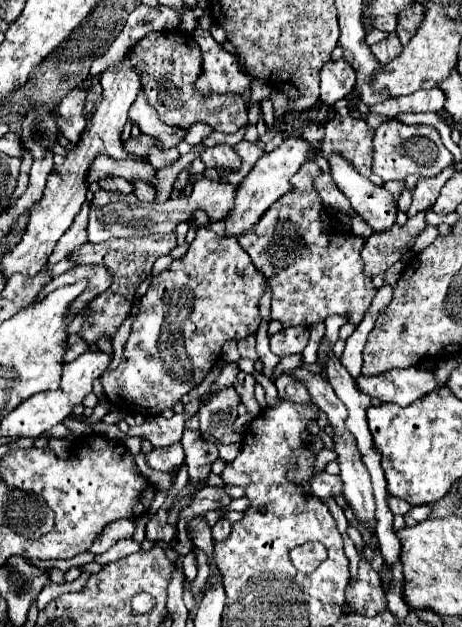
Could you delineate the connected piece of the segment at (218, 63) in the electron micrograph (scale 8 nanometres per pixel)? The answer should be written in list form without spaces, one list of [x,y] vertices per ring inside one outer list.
[[[199,27],[193,33],[193,37],[199,43],[201,53],[203,53],[201,75],[195,81],[195,91],[199,91],[199,95],[213,95],[213,93],[219,93],[219,95],[225,95],[225,93],[243,95],[245,91],[251,89],[253,77],[239,67],[237,57],[227,53],[211,37],[209,31],[203,31]]]

